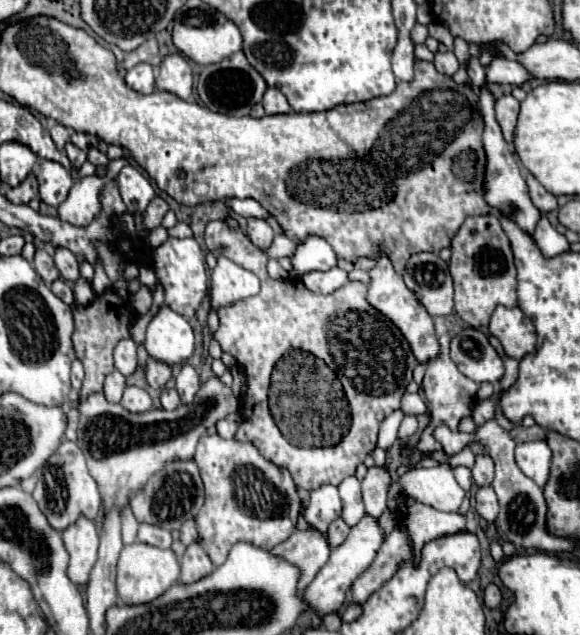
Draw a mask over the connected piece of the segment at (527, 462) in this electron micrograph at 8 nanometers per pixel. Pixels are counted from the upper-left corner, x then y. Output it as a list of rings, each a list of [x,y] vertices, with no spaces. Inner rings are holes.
[[[546,440],[524,442],[524,444],[516,446],[516,464],[518,464],[518,468],[528,478],[532,478],[540,488],[548,480],[550,458],[552,458],[552,452],[550,452]]]

